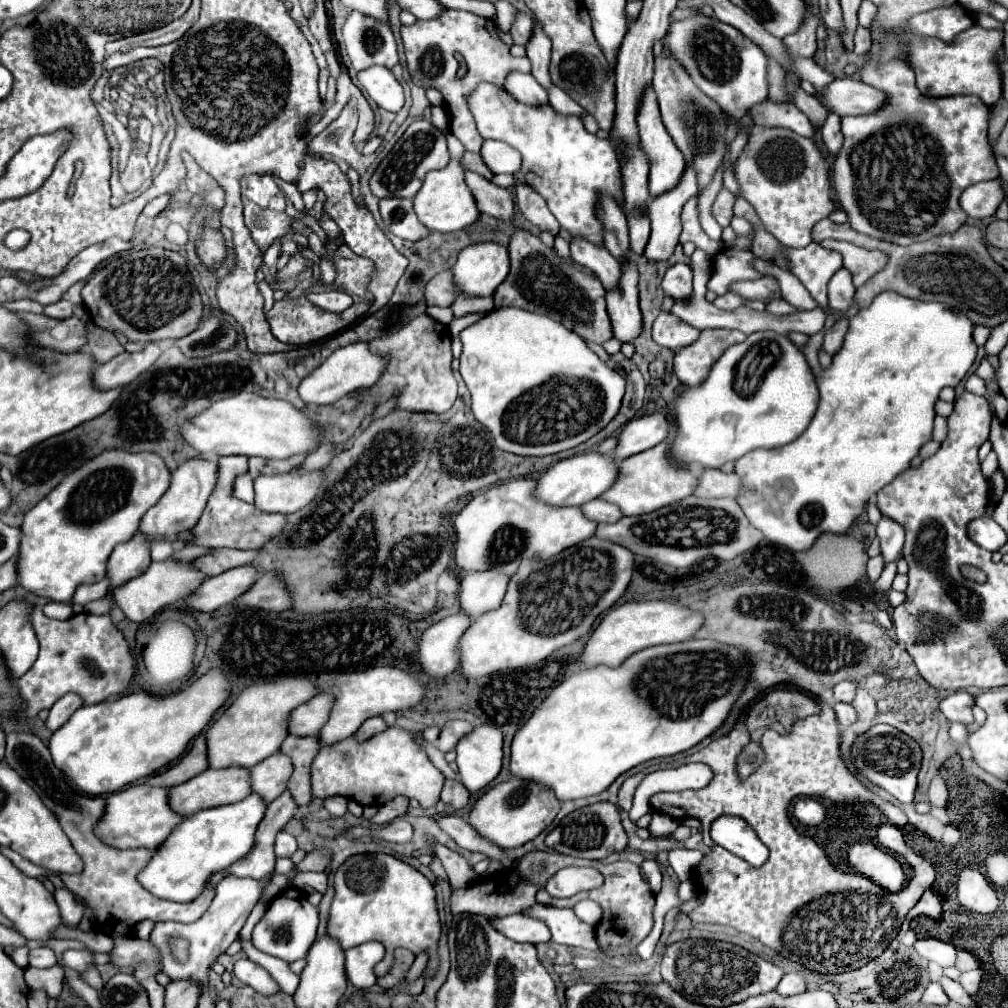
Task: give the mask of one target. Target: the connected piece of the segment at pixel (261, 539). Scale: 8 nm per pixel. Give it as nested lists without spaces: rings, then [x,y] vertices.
[[[218,457],[218,483],[206,503],[206,509],[198,523],[190,529],[192,539],[188,545],[194,547],[234,547],[234,549],[260,549],[270,537],[278,535],[286,523],[284,515],[264,515],[256,511],[254,505],[248,505],[234,497],[234,481],[248,471],[248,457]]]

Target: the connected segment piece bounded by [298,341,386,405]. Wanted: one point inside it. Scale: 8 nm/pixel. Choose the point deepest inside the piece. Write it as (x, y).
(353, 366)

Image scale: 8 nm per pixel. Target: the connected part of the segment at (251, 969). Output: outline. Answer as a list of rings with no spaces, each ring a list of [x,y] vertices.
[[[244,957],[236,961],[234,975],[242,983],[250,985],[252,989],[256,989],[262,995],[272,995],[272,993],[276,993],[280,989],[278,983],[270,977],[270,973],[266,969],[262,969],[260,965],[256,965],[256,963],[252,963],[250,959],[244,959]]]

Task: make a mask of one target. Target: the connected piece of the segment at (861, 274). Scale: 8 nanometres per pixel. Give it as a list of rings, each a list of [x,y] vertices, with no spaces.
[[[826,239],[826,241],[822,241],[822,247],[834,249],[844,257],[844,267],[852,273],[856,287],[864,285],[888,261],[888,257],[882,251],[868,251],[868,249],[862,249],[858,245],[848,243],[848,241]]]

